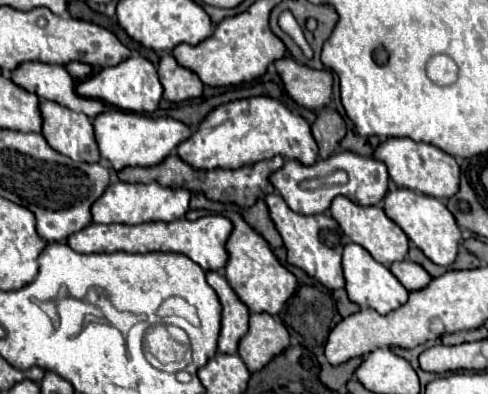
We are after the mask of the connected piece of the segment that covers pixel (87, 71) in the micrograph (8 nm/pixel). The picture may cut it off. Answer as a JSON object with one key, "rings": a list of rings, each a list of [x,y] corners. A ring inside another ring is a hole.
{"rings":[[[73,61],[73,63],[67,65],[67,71],[71,73],[71,77],[83,81],[83,79],[87,79],[87,77],[91,75],[93,67],[91,67],[91,65],[85,65],[85,63],[75,63],[75,61]]]}

